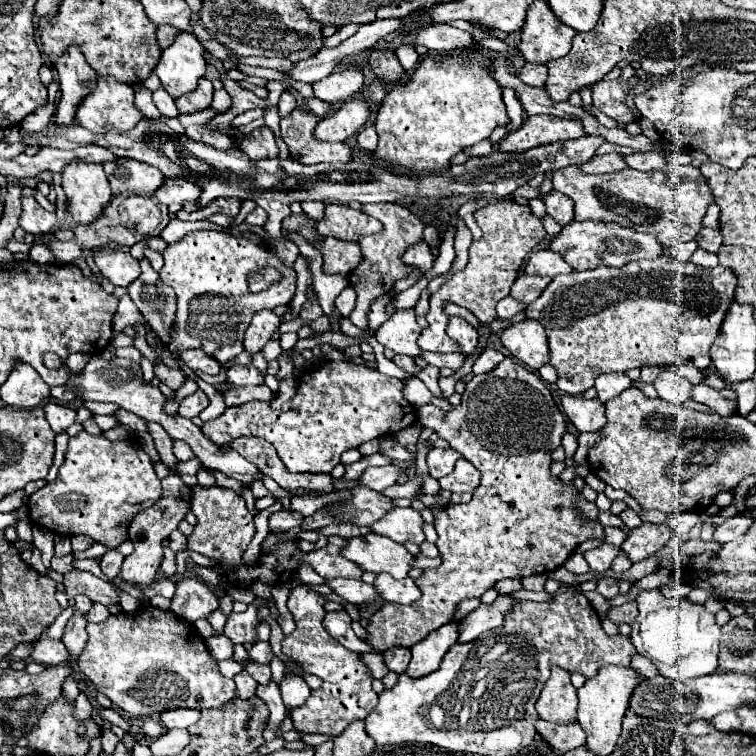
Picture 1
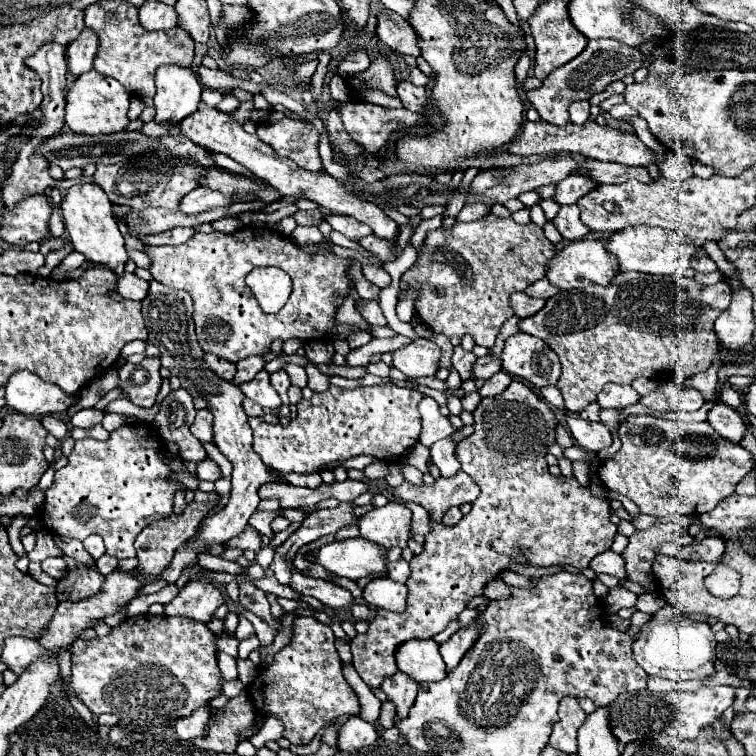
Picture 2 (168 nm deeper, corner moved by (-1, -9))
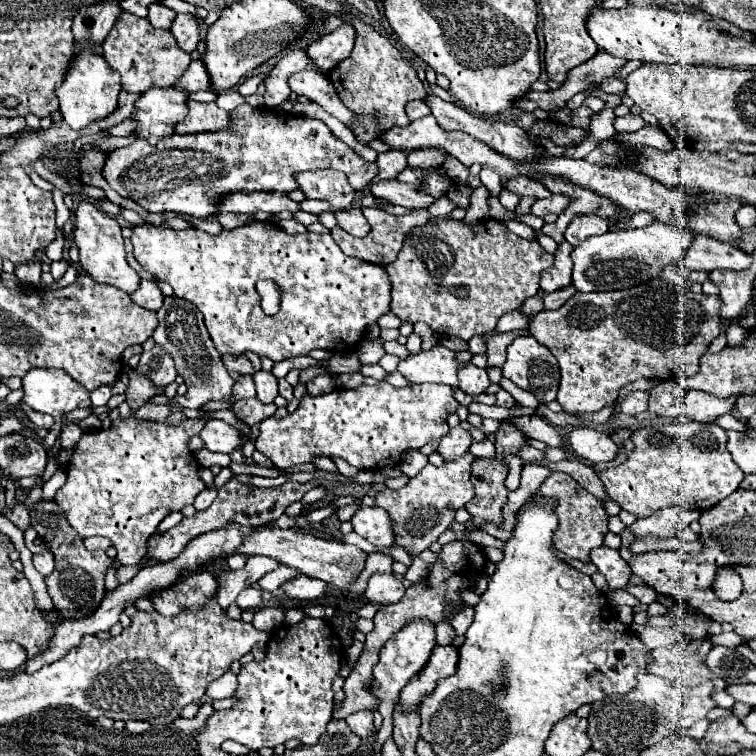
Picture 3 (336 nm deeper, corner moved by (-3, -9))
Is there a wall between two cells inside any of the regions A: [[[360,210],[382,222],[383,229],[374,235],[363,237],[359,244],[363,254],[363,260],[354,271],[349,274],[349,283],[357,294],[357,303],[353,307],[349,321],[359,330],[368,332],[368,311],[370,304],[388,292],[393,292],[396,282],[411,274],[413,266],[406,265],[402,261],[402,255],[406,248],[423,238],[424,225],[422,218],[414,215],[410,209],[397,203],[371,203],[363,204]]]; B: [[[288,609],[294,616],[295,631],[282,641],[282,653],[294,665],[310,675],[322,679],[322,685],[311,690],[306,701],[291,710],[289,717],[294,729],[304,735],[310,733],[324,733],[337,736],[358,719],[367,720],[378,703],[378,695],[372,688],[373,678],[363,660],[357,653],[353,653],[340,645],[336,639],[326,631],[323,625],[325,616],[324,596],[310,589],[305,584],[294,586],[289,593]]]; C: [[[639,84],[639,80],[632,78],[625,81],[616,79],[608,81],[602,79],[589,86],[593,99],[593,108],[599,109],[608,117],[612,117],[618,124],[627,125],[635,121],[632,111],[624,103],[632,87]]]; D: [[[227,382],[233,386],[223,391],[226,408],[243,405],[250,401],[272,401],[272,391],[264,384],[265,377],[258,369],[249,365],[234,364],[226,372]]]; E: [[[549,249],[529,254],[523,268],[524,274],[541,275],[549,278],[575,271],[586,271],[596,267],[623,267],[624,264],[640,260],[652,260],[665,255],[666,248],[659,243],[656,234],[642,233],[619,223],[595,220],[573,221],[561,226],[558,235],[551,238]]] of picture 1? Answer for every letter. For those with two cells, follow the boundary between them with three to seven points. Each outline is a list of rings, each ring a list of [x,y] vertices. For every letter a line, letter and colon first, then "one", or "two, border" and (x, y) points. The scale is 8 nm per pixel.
A: one
B: one
C: one
D: two, border (264, 384), (248, 385), (233, 386)
E: two, border (548, 249), (558, 252), (575, 270)

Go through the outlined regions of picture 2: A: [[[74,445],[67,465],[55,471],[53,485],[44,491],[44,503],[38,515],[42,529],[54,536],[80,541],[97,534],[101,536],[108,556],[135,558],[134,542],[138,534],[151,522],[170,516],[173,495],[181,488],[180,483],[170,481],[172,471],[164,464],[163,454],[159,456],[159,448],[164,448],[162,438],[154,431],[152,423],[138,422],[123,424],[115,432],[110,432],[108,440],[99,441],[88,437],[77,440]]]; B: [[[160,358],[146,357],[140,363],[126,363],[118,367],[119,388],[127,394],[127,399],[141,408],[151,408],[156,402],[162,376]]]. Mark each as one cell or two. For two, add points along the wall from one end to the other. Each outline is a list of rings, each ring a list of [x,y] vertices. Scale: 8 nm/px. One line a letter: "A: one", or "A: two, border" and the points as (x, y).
A: one
B: one

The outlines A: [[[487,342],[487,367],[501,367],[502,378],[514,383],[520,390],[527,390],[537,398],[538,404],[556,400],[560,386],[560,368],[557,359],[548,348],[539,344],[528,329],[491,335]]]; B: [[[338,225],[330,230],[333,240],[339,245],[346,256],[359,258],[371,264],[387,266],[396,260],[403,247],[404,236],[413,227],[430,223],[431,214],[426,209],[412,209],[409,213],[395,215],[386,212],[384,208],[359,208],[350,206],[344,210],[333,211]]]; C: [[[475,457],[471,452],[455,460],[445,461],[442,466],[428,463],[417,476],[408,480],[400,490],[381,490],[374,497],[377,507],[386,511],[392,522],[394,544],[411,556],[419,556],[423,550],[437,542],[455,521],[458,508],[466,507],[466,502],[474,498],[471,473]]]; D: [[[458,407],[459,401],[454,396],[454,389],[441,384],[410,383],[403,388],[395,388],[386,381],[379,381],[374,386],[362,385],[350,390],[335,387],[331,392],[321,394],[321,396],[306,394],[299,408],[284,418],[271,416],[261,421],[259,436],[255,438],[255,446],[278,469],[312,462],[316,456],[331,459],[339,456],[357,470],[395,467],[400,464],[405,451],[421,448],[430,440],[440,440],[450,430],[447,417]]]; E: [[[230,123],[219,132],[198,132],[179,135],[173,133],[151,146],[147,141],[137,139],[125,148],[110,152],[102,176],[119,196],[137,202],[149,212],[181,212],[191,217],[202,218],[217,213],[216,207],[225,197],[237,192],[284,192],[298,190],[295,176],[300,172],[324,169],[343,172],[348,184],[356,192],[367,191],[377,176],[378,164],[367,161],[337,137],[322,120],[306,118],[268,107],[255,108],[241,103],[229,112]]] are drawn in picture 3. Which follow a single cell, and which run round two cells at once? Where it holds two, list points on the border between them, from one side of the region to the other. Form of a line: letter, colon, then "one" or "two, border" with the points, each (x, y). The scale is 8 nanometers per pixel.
A: two, border (529, 335), (518, 337), (506, 349), (501, 367)
B: two, border (363, 210), (363, 215), (369, 225), (369, 230), (364, 236), (352, 235), (337, 225)
C: one
D: one
E: one

